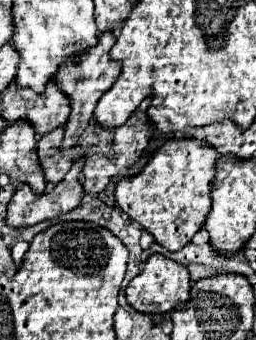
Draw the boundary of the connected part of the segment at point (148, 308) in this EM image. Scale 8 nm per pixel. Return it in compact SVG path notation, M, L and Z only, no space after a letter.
M151 255L143 267L143 271L131 279L131 283L127 285L127 303L145 315L155 315L155 313L169 313L173 311L177 305L185 303L189 299L189 271L187 267L163 257L163 255Z

